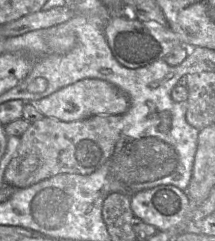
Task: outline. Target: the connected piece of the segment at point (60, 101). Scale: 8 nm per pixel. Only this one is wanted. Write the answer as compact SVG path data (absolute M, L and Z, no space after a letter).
M88 78L63 87L45 98L32 102L32 104L45 117L70 122L93 115L123 115L129 107L129 99L107 81Z

